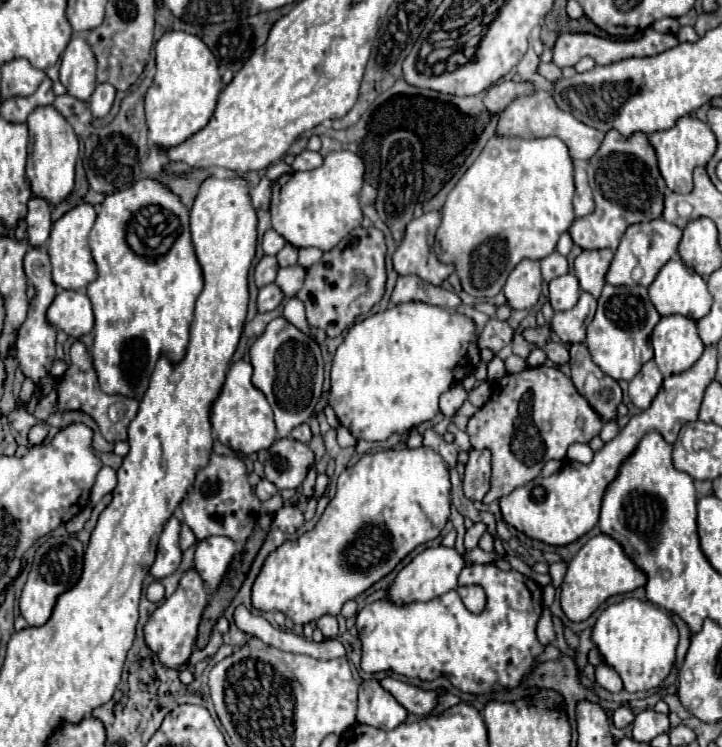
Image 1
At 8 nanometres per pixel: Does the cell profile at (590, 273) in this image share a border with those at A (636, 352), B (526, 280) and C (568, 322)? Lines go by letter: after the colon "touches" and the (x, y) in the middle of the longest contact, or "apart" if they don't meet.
A: touches (601, 291)
B: apart
C: touches (589, 293)

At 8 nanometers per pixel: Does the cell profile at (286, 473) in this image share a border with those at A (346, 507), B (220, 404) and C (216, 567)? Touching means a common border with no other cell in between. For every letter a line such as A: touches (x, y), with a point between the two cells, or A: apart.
A: apart
B: touches (270, 446)
C: apart

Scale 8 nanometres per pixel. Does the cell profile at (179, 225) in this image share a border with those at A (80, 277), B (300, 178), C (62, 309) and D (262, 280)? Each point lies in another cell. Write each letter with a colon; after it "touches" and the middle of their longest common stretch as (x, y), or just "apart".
A: touches (91, 252)
B: apart
C: touches (92, 308)
D: apart

